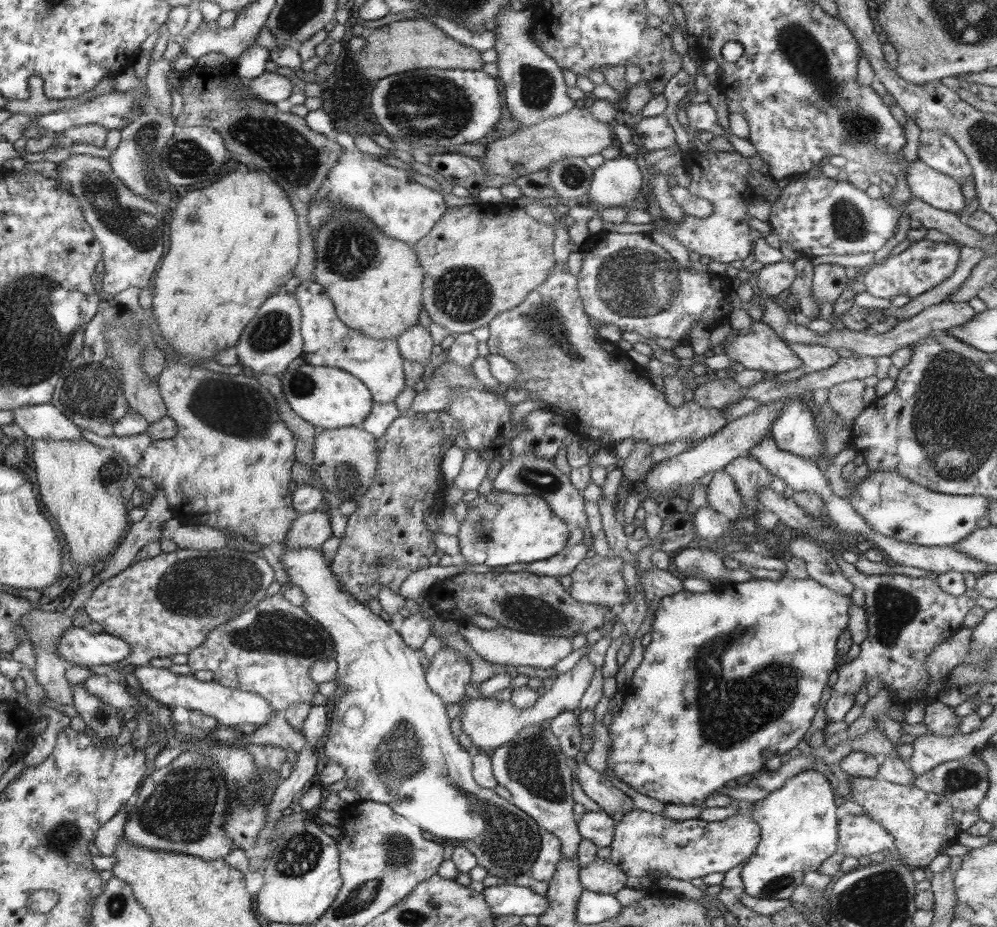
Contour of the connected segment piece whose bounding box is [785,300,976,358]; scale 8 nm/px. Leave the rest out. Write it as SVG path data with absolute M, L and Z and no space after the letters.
M946 300L940 304L925 308L912 318L899 320L892 330L878 335L856 332L845 326L833 327L832 330L825 334L819 334L808 329L808 327L799 325L794 319L789 321L785 335L787 335L790 344L821 344L822 346L833 348L835 351L839 350L839 348L847 348L853 351L854 354L871 356L872 358L879 356L890 357L893 352L896 352L896 350L903 346L912 346L916 342L928 339L934 331L947 331L949 328L966 324L966 322L974 318L975 314L976 312L968 305L967 301L952 302L951 300Z

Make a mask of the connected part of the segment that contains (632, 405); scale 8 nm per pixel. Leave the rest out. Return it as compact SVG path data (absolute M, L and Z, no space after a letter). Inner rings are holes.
M568 263L563 265L556 264L553 272L549 274L548 278L542 282L541 285L537 286L536 290L534 290L530 296L528 296L526 302L522 302L522 306L516 306L516 308L510 310L510 312L499 314L489 322L488 327L490 337L487 341L487 345L490 353L505 356L508 361L514 363L516 367L520 368L520 376L516 378L514 384L509 386L510 388L524 389L528 391L530 401L541 402L544 405L542 406L544 411L552 412L553 414L562 417L562 419L566 419L567 425L571 426L571 429L576 435L582 437L582 439L600 441L600 443L602 443L602 449L609 452L612 452L615 445L619 442L628 440L628 438L631 438L634 442L648 442L648 444L652 445L654 448L664 444L671 444L676 441L692 440L694 441L694 444L696 444L698 441L714 436L714 434L718 433L718 431L724 429L724 427L728 425L726 418L720 414L720 409L704 408L700 406L700 404L697 404L694 399L690 400L688 404L684 404L678 408L670 406L666 401L665 395L662 394L662 392L658 392L652 382L647 378L644 367L638 367L632 359L628 357L627 346L623 344L614 344L600 337L597 330L594 329L594 323L595 322L584 310L583 298L581 297L577 287L577 277L570 273ZM525 344L531 344L531 348L533 349L528 349L523 352L521 348L523 348Z

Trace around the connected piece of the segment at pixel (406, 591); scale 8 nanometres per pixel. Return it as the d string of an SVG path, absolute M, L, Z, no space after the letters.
M456 559L450 566L436 565L417 570L409 574L398 593L410 602L418 604L428 597L430 588L437 581L461 574L464 566L470 566L470 563L466 560Z

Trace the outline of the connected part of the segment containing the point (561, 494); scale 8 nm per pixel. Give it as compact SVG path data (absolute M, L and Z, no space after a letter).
M530 454L514 456L512 460L501 466L498 475L493 480L493 488L512 494L538 495L546 500L554 515L565 520L568 526L581 528L584 534L588 535L588 516L584 512L586 506L584 506L582 493L571 483L569 475L560 471L551 460Z

